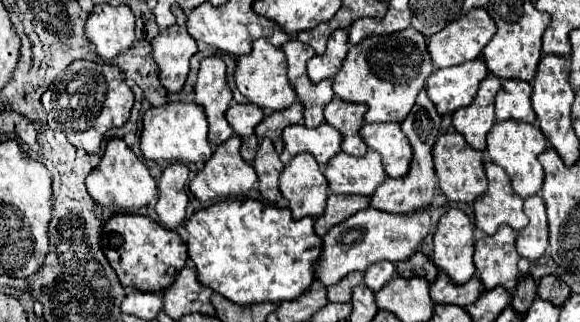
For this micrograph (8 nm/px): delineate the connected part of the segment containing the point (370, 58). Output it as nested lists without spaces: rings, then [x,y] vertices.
[[[414,27],[394,35],[372,35],[348,49],[342,69],[334,77],[334,95],[350,103],[368,105],[364,115],[366,123],[402,121],[410,113],[418,91],[432,71],[434,67],[426,51],[426,39]]]

